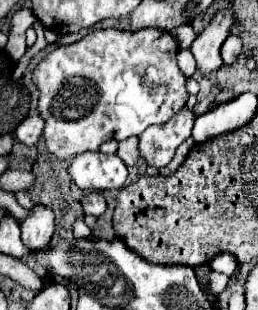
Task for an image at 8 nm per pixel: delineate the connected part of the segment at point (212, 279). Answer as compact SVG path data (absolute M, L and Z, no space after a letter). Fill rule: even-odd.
M212 270L210 274L208 274L208 288L216 294L220 294L224 288L226 288L226 284L228 284L228 276L226 274L220 274L220 272L216 272L216 270Z

